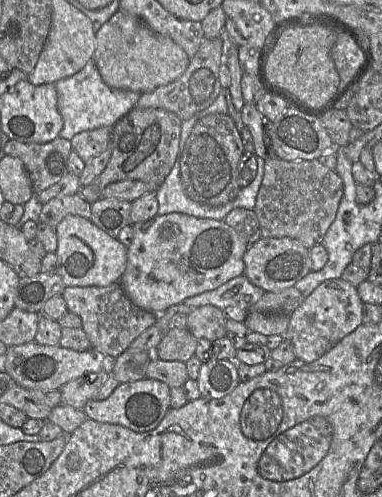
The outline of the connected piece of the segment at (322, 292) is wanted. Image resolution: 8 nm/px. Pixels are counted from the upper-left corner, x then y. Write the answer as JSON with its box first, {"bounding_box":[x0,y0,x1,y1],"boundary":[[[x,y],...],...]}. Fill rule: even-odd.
{"bounding_box":[283,277,363,362],"boundary":[[[341,277],[327,279],[290,314],[289,325],[283,339],[292,344],[297,359],[313,362],[363,323],[362,306],[357,287]]]}

